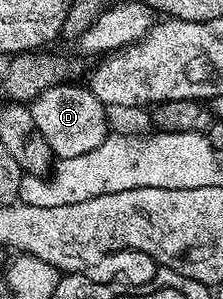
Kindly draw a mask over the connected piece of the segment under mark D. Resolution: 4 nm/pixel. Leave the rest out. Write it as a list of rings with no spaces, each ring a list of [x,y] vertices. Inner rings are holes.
[[[71,81],[59,83],[56,87],[45,89],[29,103],[33,121],[41,131],[41,137],[49,141],[52,156],[59,158],[60,155],[67,161],[81,157],[81,153],[89,153],[89,149],[97,149],[97,145],[101,145],[109,133],[108,108],[97,101],[97,97],[93,97],[90,86],[74,87],[75,85]]]

